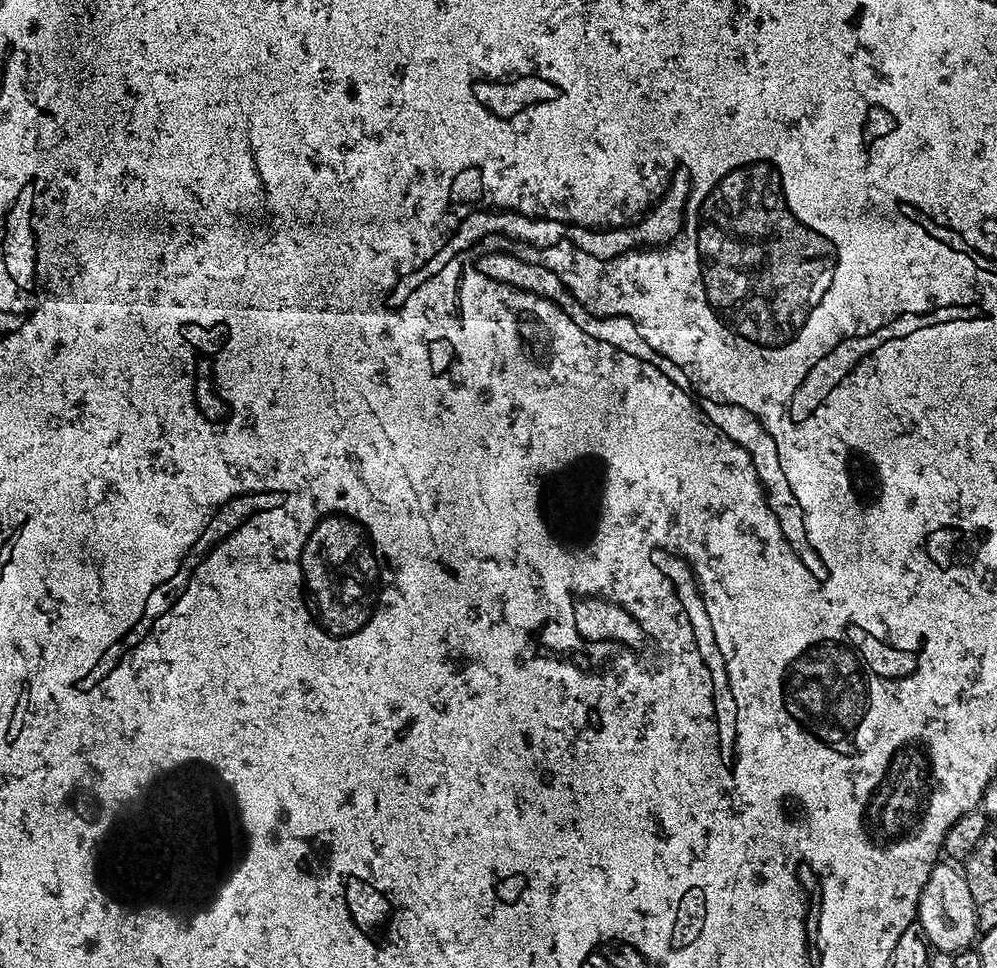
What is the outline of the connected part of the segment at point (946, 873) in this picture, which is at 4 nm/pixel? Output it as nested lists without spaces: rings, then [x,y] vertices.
[[[940,862],[930,874],[920,895],[918,923],[926,934],[929,944],[937,952],[963,952],[977,943],[981,931],[974,898],[970,896],[970,886],[963,871],[955,863]]]

